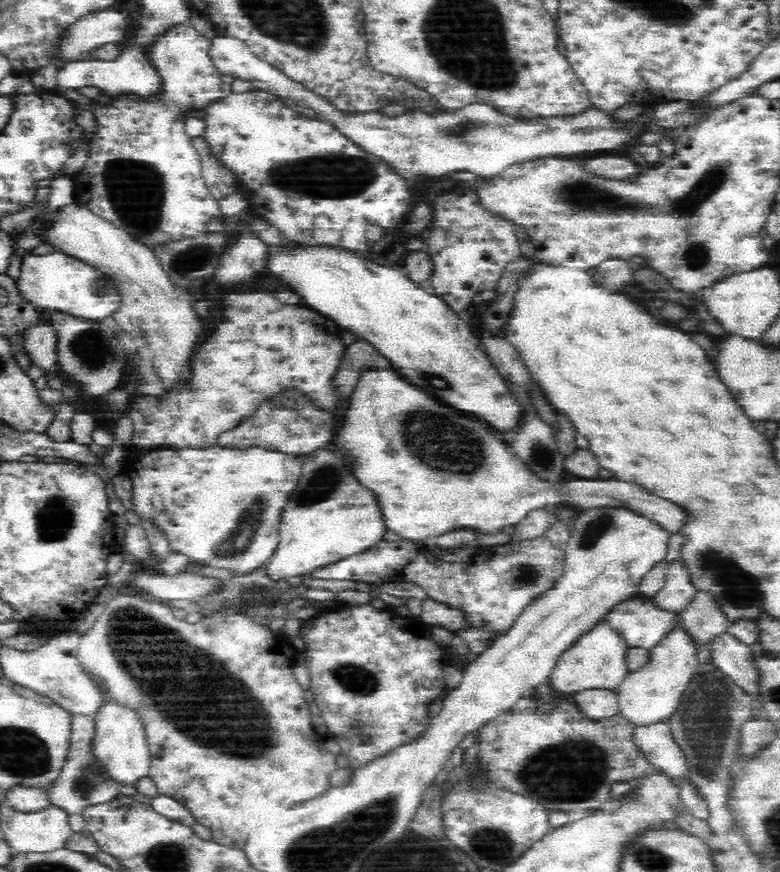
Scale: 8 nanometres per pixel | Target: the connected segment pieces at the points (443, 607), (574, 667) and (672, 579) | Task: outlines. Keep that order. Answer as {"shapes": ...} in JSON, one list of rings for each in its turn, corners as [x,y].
{"shapes":[[[[430,598],[423,601],[418,620],[430,628],[438,626],[438,628],[442,628],[442,630],[446,630],[453,635],[468,632],[473,628],[466,609]]],[[[606,614],[588,632],[581,635],[570,650],[564,652],[550,676],[548,689],[558,692],[580,692],[595,688],[614,691],[631,673],[627,663],[630,648],[631,645],[622,632],[618,631],[618,627]]],[[[672,562],[668,566],[665,585],[648,598],[658,610],[679,613],[688,606],[697,590],[694,590],[687,579],[685,570],[679,562]]]]}

